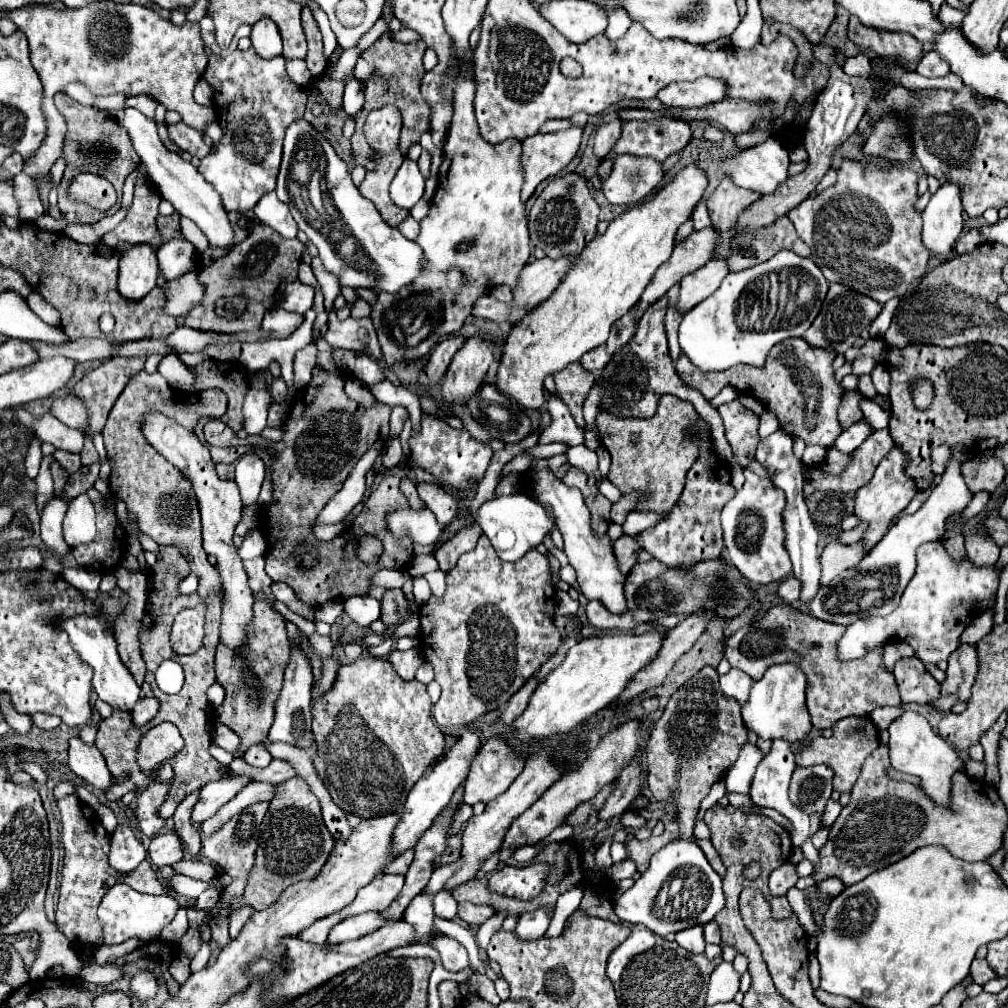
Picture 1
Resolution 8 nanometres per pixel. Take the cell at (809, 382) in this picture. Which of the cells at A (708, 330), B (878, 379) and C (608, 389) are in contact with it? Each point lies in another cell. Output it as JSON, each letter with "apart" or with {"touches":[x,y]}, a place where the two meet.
{"A":{"touches":[739,364]},"B":"apart","C":{"touches":[688,386]}}

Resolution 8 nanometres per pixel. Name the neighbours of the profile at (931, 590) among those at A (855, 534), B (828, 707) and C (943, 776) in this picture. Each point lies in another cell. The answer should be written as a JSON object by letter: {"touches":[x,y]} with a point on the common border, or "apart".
{"A":"apart","B":{"touches":[850,659]},"C":"apart"}

